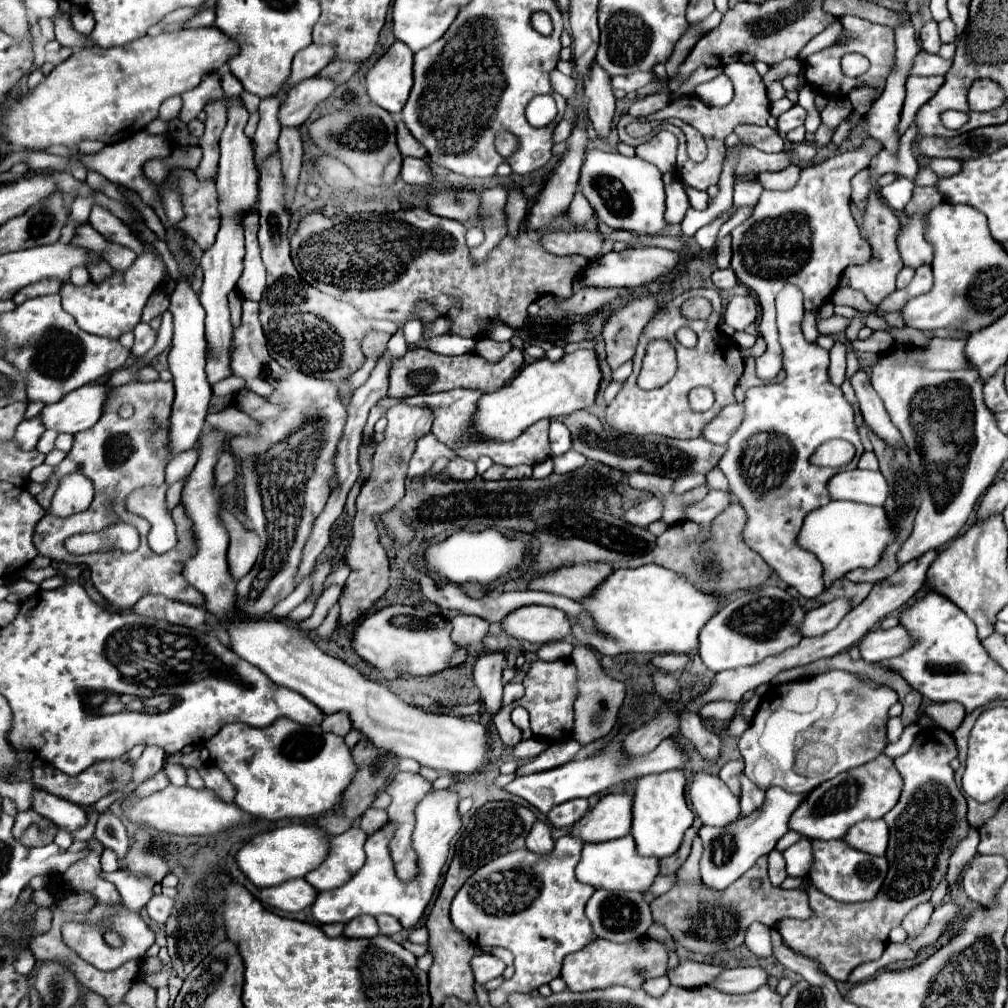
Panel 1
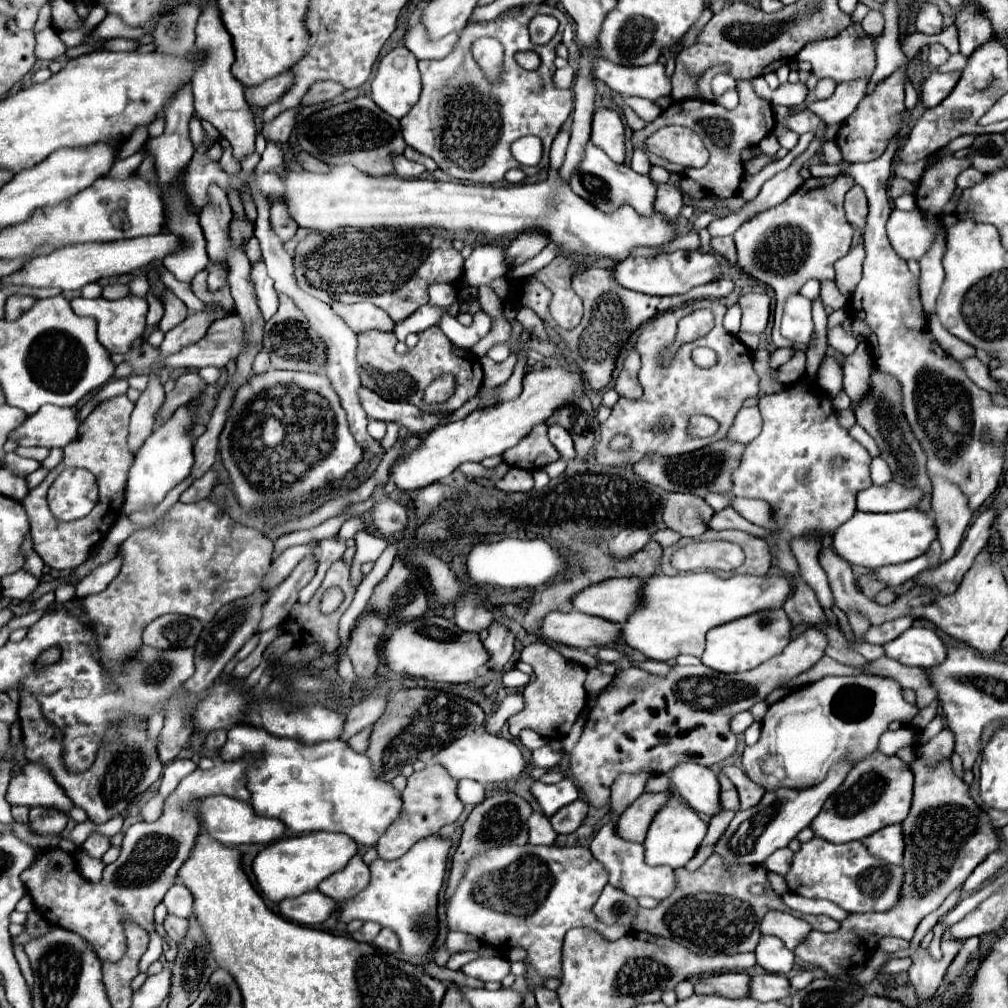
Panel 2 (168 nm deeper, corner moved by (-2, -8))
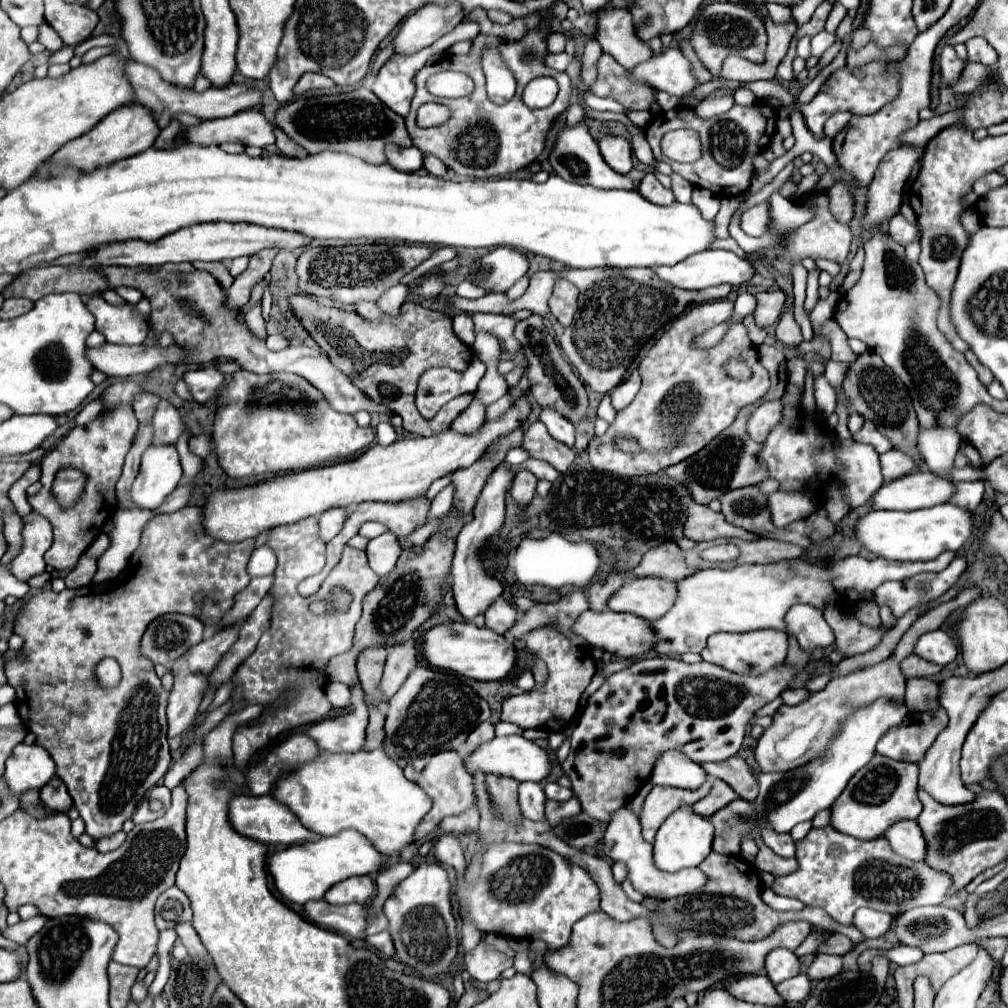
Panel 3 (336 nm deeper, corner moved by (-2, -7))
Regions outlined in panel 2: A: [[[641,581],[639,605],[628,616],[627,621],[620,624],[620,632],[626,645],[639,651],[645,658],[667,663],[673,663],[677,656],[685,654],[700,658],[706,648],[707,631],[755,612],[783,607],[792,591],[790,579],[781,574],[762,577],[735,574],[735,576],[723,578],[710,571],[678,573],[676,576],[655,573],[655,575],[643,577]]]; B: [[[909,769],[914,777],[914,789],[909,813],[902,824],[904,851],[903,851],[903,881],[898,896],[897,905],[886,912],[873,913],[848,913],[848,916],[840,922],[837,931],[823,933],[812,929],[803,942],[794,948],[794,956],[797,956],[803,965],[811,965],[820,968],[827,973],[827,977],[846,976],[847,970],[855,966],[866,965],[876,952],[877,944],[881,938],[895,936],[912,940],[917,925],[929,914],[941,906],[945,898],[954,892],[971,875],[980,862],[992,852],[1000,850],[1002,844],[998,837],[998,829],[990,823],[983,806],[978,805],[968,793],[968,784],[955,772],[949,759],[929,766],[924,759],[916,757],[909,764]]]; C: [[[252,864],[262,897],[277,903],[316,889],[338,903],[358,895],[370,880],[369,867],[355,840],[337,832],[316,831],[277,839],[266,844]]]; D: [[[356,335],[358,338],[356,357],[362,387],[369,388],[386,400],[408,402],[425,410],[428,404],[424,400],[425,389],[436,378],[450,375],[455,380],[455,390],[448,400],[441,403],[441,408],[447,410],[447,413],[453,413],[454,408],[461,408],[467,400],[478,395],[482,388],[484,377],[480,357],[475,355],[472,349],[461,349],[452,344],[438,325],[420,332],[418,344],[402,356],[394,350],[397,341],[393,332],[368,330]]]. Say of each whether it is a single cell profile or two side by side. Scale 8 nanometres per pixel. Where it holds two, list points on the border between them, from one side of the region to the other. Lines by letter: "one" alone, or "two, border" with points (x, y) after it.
A: one
B: one
C: two, border (359, 851), (348, 860), (344, 867), (327, 875), (317, 885), (318, 888)
D: one

